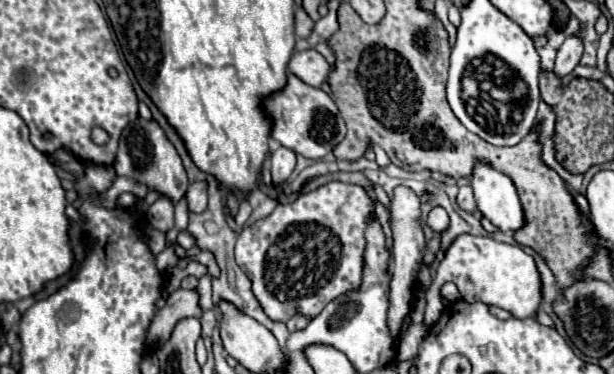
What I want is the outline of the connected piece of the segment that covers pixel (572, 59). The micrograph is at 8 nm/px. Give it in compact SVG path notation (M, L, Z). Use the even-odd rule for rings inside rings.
M567 37L565 43L561 45L561 49L557 51L553 73L559 79L563 79L565 75L569 75L579 65L581 53L583 53L583 43L579 41L579 37Z

